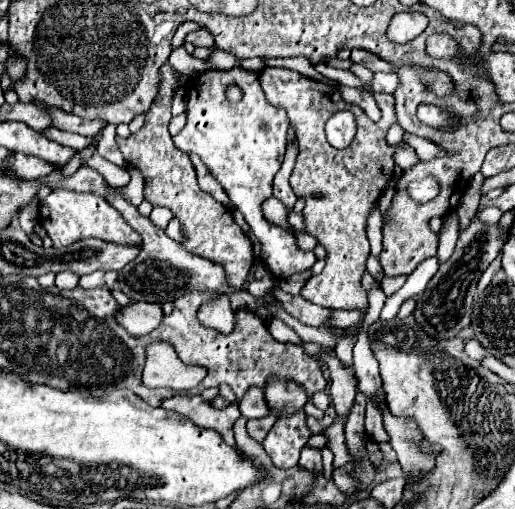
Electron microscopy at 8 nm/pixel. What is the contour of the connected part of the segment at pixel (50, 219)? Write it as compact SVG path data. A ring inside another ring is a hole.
M56 190L48 194L40 202L40 224L52 238L54 246L74 244L82 238L102 238L114 244L141 244L140 235L130 228L122 214L116 208L112 208L102 196L92 194L76 194L68 190Z

